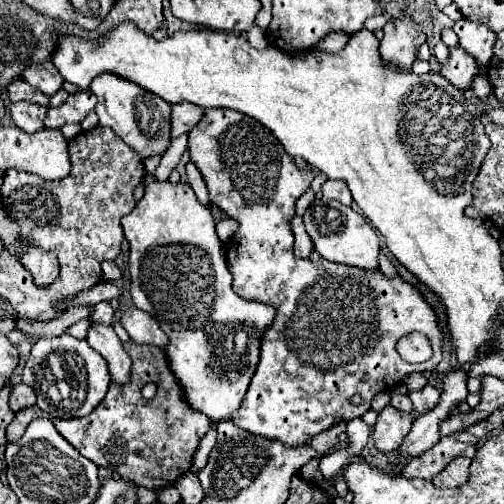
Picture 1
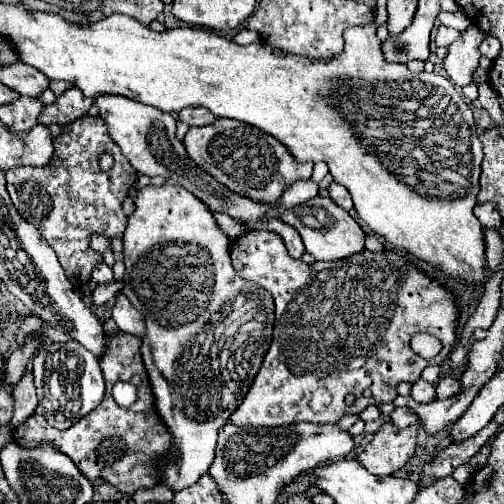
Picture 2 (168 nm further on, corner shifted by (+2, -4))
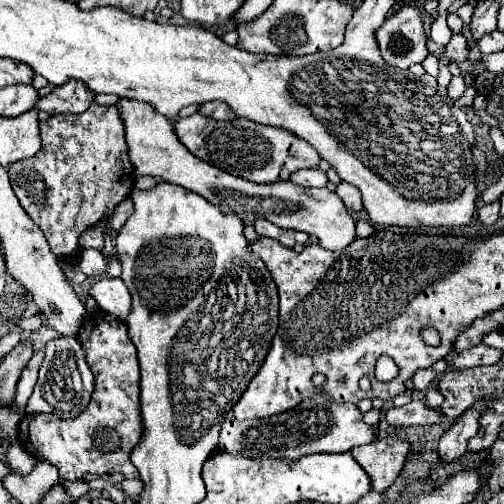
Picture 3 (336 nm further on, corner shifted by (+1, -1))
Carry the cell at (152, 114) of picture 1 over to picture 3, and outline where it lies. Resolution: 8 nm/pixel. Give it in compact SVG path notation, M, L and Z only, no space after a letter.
M120 99L116 107L124 121L128 155L130 155L136 175L150 175L150 177L158 177L174 185L182 185L184 189L194 191L202 195L204 199L208 199L222 213L240 215L240 219L246 225L254 223L256 219L268 219L270 223L282 229L304 231L310 237L316 237L318 245L328 251L340 251L358 237L356 223L336 193L328 189L304 189L290 181L256 185L246 179L238 179L194 157L182 145L182 141L178 141L174 125L164 115L158 115L158 111L150 103L142 103L134 99Z

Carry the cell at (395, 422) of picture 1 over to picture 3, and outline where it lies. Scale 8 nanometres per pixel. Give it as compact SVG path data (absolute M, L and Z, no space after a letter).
M386 435L368 445L354 447L352 457L370 475L374 491L386 491L398 477L410 453L410 443L398 435Z

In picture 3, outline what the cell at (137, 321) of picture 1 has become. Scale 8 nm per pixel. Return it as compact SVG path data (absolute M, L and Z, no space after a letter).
M112 277L100 279L88 289L88 295L94 297L96 303L104 311L112 313L118 319L126 319L126 315L130 313L132 299L130 299L130 291L122 283L122 279L112 279Z

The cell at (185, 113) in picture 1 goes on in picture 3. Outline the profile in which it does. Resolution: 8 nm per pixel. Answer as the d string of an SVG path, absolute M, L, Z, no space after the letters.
M208 101L208 103L200 105L198 111L200 111L200 115L206 115L210 119L234 119L234 113L222 101Z

